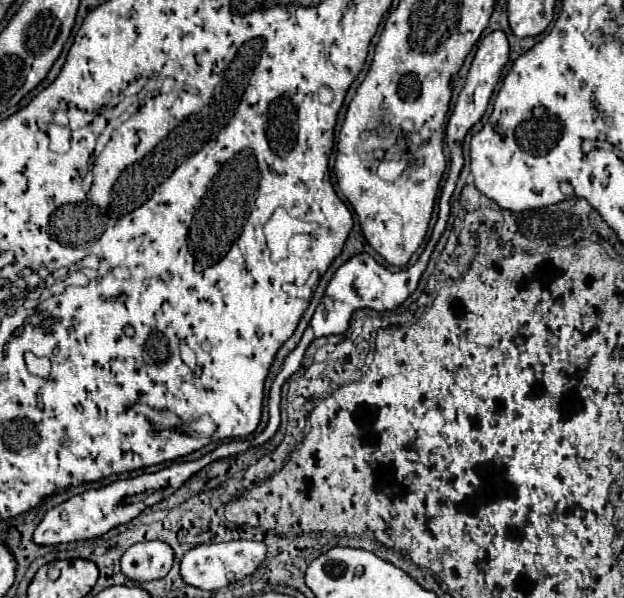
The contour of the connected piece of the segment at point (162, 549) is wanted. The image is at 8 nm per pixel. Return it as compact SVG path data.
M161 540L133 544L121 558L121 572L133 582L151 582L167 576L173 564L173 550Z

